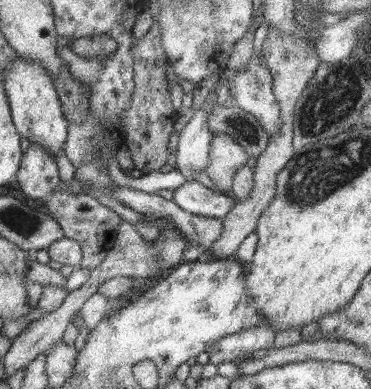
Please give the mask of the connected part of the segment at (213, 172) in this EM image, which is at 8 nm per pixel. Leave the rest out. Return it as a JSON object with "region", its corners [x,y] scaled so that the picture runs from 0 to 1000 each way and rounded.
{"region":[[[571,344],[566,416],[553,440],[593,491],[620,494],[636,445],[671,409],[674,398],[612,344]]]}

